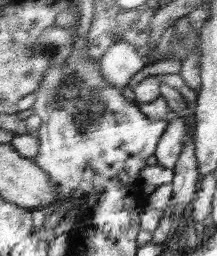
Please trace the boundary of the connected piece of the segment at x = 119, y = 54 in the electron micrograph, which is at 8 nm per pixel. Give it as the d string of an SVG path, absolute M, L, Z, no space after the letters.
M117 41L99 59L103 78L107 83L111 83L112 87L122 90L133 75L147 66L146 57L137 49L138 47L130 45L127 41Z

